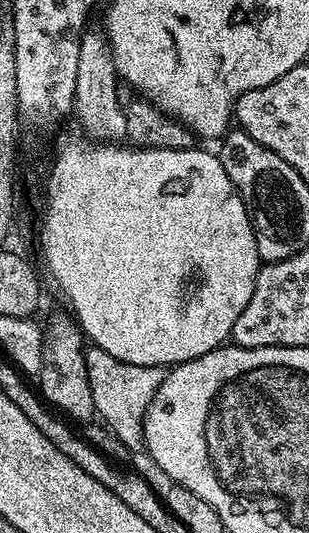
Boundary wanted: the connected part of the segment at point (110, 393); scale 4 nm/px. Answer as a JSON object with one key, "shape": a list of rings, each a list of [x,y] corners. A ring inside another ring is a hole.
{"shape":[[[91,347],[87,349],[89,389],[93,391],[95,412],[119,436],[119,441],[129,448],[143,445],[143,417],[147,413],[153,395],[161,387],[165,373],[158,365],[130,365],[113,359],[105,351]]]}

